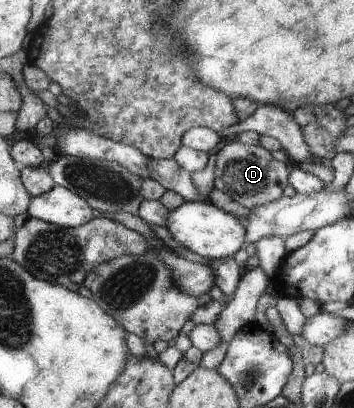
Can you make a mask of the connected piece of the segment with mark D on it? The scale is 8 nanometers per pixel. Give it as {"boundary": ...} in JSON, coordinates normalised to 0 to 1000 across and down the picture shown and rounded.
{"boundary":[[[653,346],[616,373],[607,404],[610,461],[669,493],[681,505],[718,512],[799,483],[819,451],[819,412],[811,397],[777,392],[754,363]]]}

